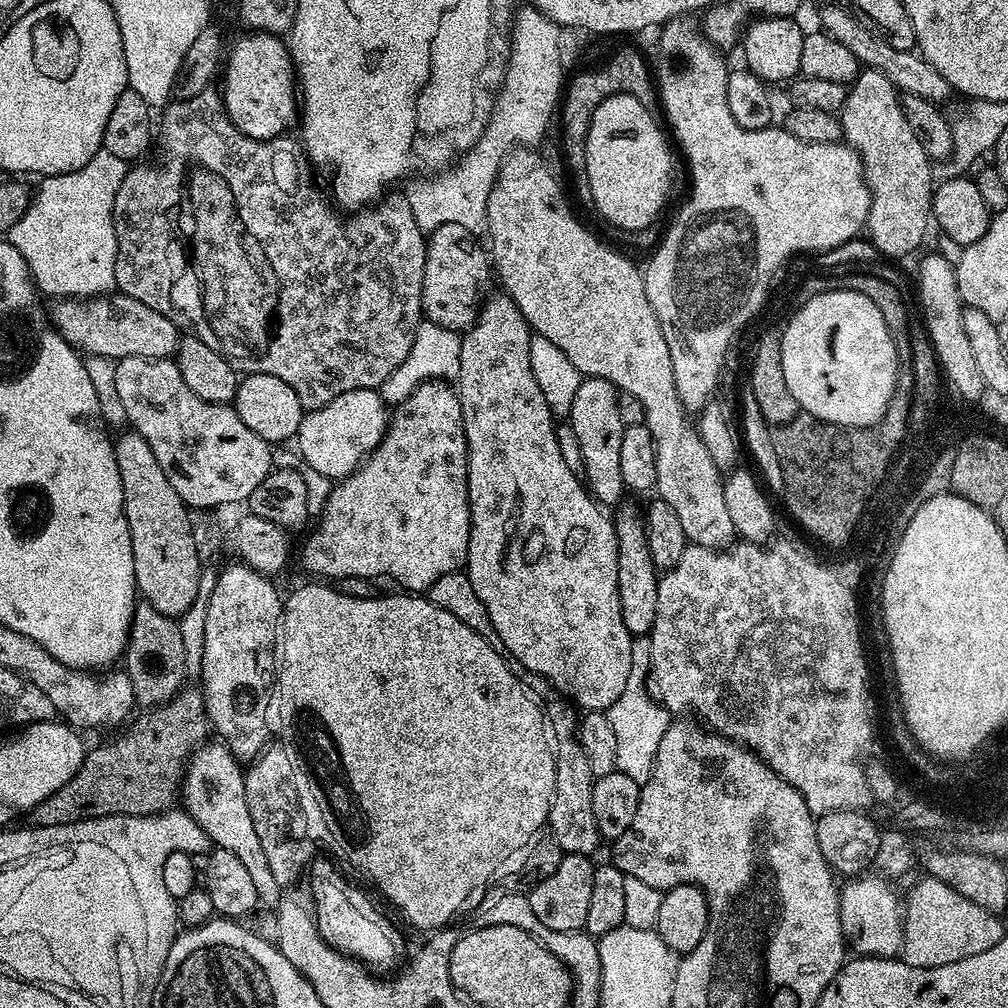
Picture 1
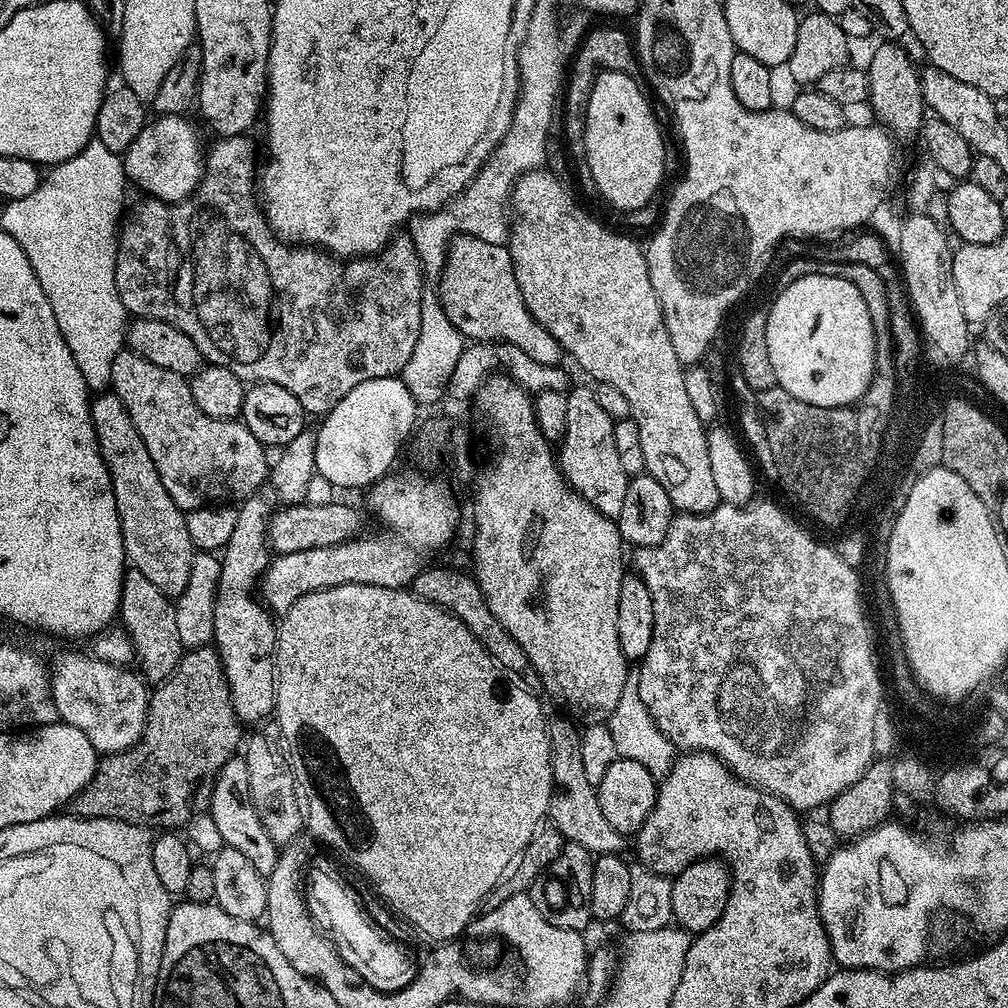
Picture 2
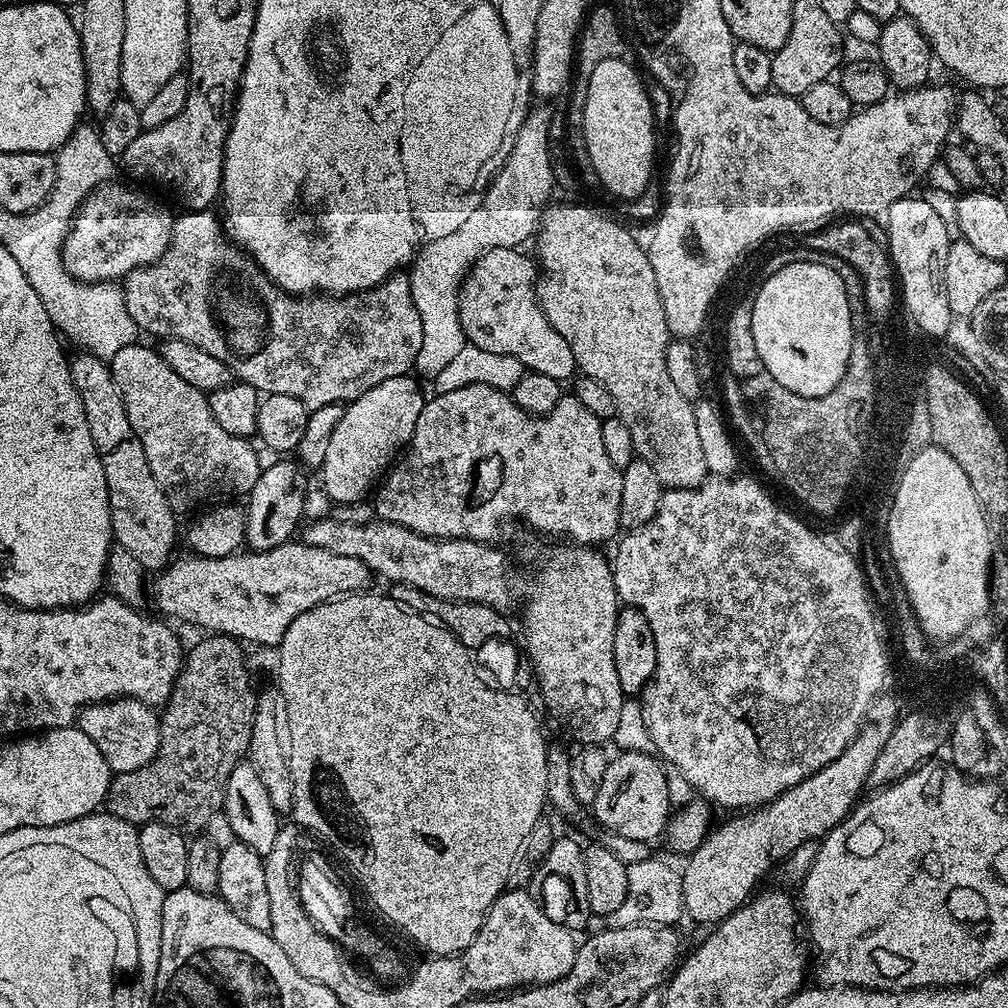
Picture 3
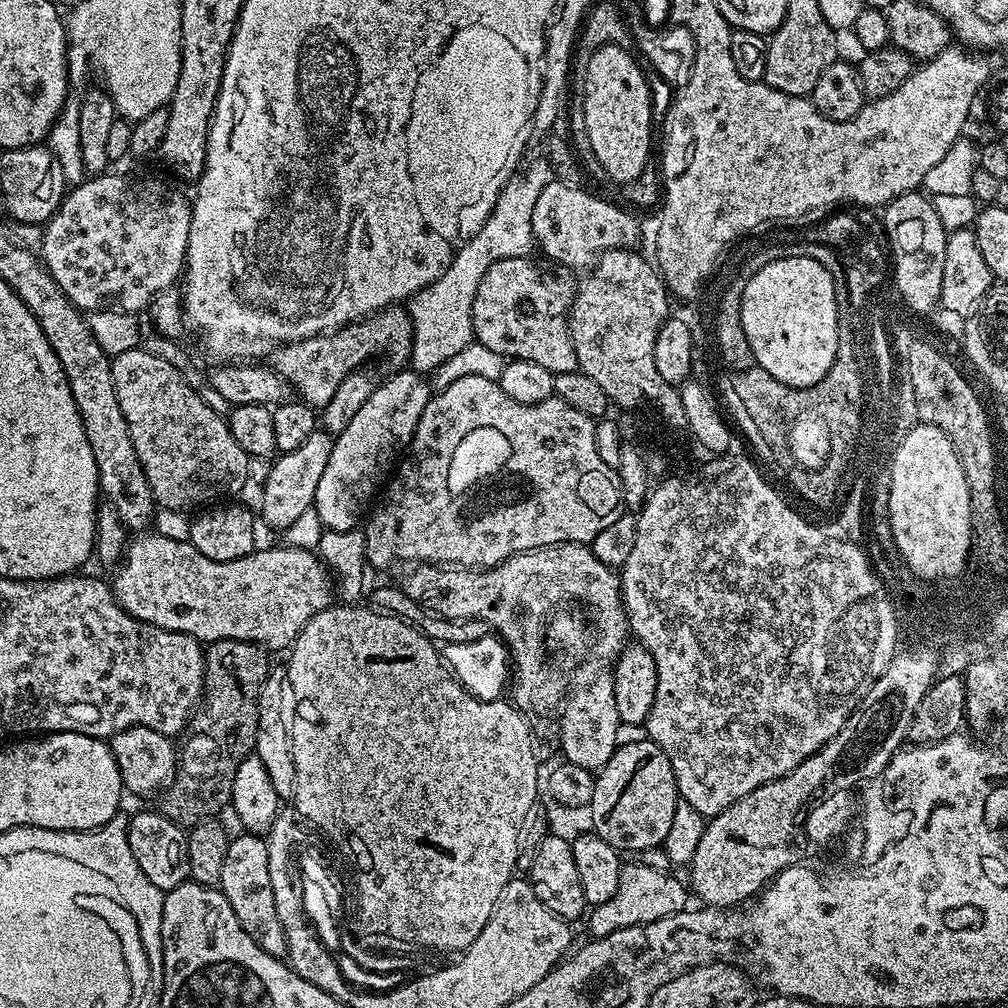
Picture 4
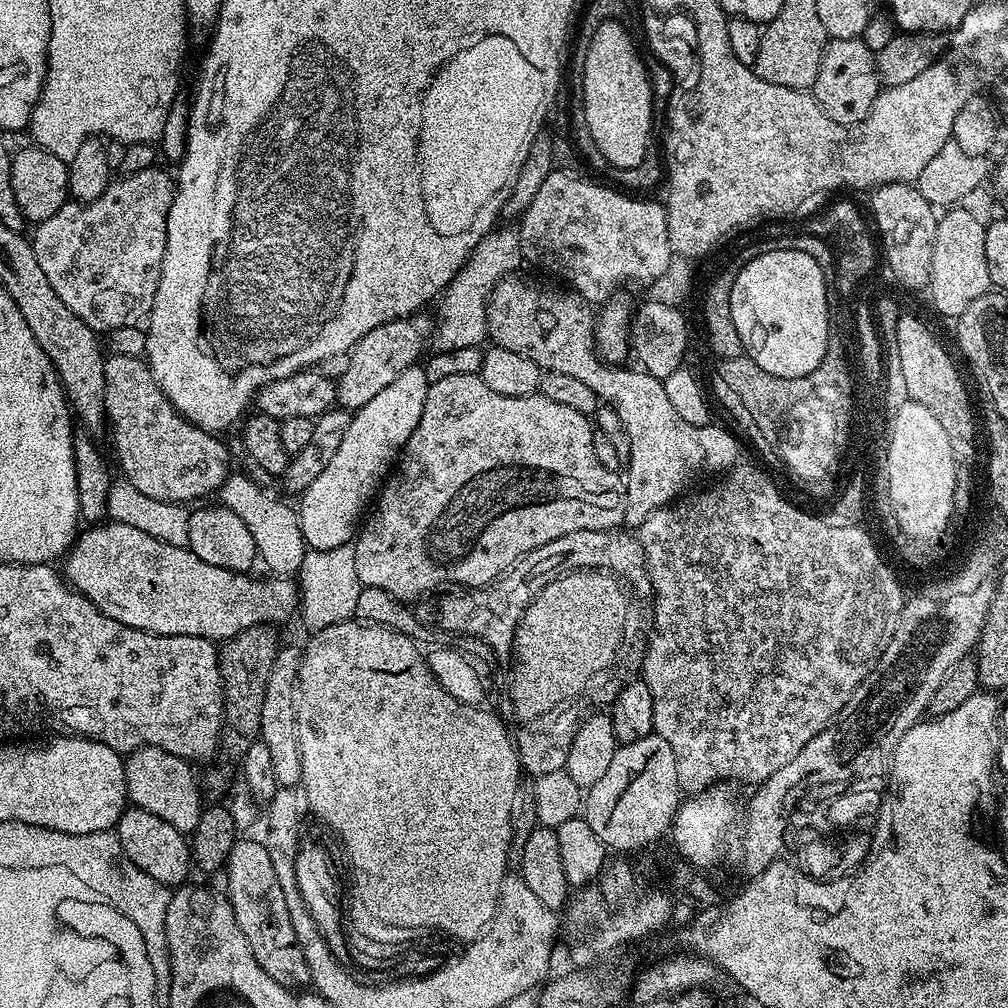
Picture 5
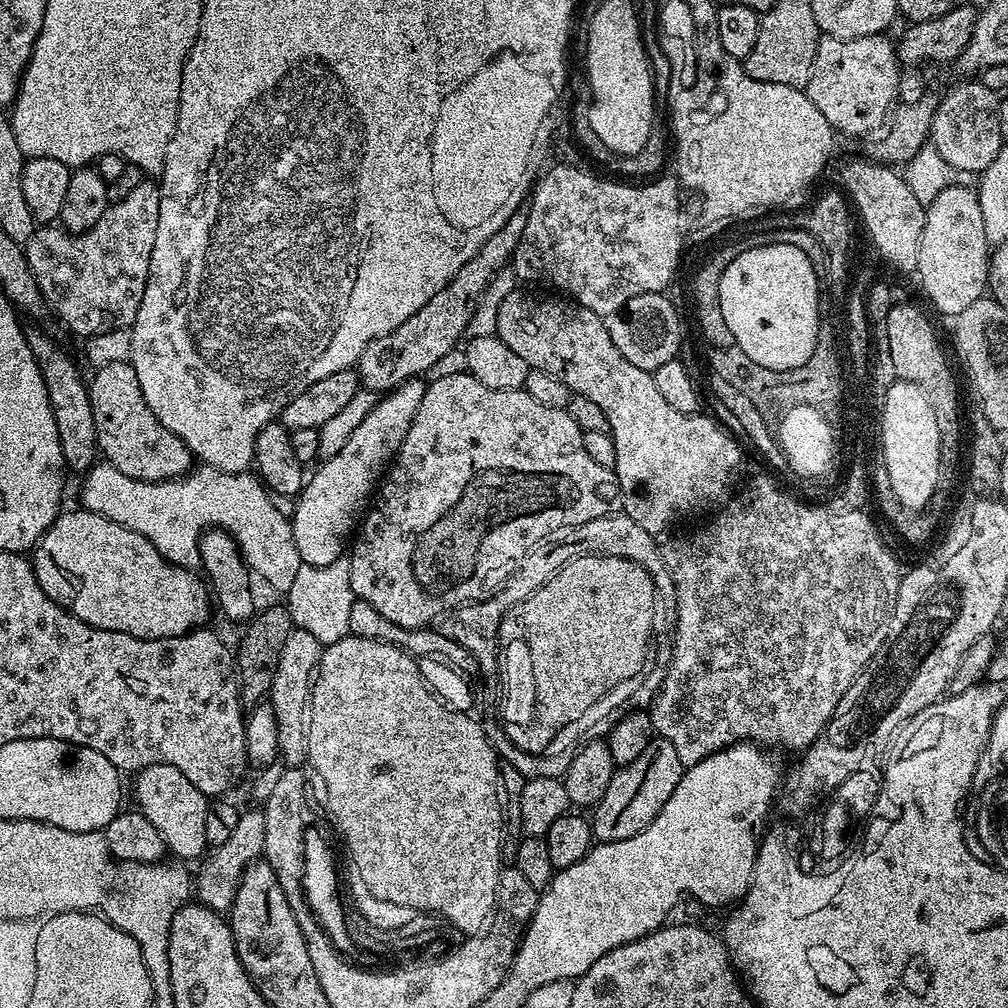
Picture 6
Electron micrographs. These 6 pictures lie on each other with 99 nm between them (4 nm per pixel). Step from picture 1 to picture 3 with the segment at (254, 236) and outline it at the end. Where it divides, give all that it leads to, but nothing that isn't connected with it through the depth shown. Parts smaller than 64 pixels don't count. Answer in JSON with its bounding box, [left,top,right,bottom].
[122,210,422,410]

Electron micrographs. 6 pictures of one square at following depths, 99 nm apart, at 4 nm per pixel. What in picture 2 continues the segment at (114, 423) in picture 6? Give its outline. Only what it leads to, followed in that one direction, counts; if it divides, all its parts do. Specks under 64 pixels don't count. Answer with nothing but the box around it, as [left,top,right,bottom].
[110,350,270,513]

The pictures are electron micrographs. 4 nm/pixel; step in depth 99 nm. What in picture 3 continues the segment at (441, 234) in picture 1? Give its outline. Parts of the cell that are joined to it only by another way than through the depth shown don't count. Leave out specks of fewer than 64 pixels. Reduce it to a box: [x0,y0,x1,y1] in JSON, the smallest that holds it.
[458,248,577,382]

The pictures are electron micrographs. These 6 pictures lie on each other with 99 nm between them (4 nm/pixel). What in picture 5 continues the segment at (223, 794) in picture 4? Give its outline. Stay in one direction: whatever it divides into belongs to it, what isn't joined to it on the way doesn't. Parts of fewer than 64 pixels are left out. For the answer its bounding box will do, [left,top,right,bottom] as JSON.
[219,624,282,761]

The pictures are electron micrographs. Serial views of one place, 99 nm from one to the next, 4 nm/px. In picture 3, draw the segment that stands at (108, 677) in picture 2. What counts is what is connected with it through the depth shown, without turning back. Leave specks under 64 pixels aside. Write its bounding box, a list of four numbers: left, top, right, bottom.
[78,698,159,773]

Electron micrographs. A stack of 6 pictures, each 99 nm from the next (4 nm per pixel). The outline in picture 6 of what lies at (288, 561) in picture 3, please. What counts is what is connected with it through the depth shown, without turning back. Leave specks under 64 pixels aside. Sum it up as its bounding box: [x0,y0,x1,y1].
[30,507,210,640]

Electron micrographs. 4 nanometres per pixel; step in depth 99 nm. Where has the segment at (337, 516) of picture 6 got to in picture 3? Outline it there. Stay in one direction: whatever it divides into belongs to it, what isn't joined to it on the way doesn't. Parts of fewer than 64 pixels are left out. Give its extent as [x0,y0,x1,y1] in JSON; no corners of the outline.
[322,375,426,505]

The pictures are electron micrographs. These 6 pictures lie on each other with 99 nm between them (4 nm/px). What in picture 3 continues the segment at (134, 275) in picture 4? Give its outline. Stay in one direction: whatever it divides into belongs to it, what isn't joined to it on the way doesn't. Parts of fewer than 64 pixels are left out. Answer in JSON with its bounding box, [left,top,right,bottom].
[63,182,175,283]

